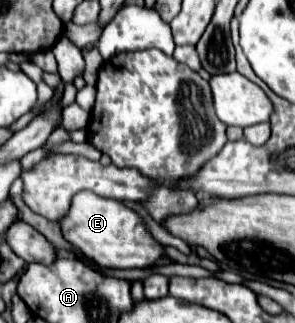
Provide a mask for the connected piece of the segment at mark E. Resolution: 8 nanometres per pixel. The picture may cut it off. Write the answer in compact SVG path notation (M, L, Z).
M89 190L73 198L73 210L69 210L69 218L61 224L61 232L67 242L79 246L103 268L149 268L167 256L165 246L153 238L143 214Z

